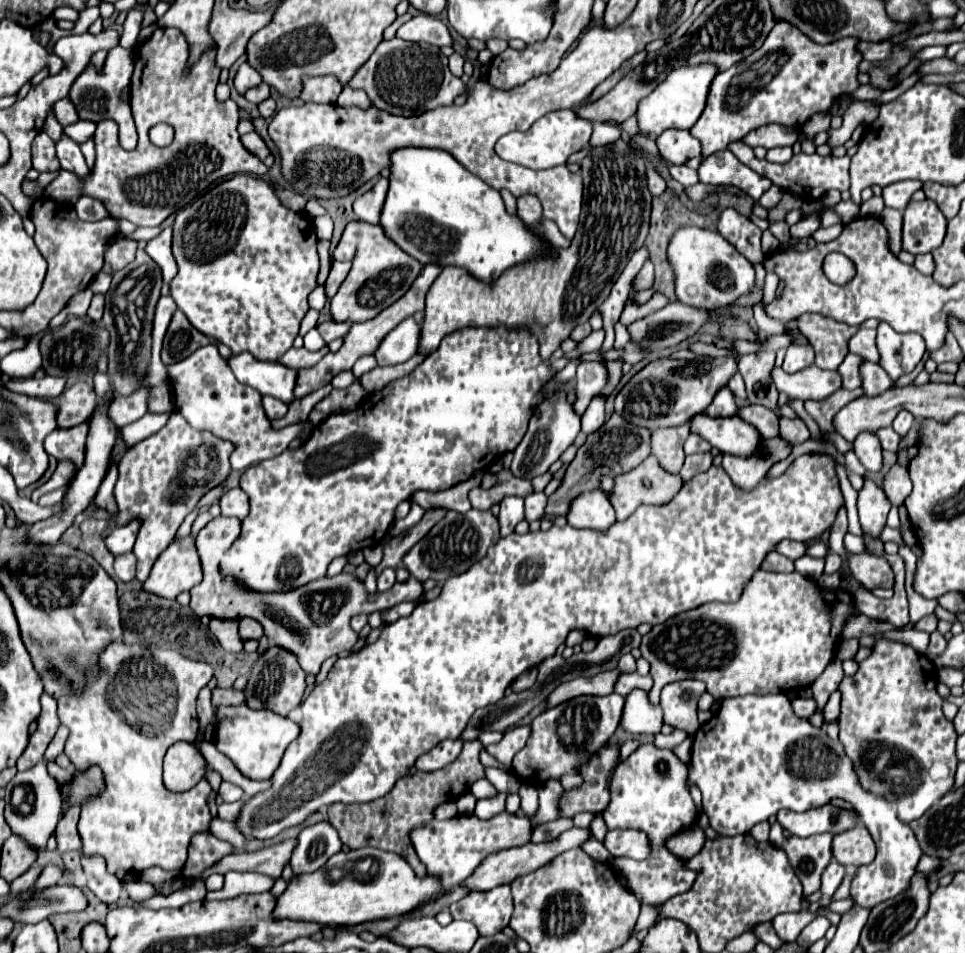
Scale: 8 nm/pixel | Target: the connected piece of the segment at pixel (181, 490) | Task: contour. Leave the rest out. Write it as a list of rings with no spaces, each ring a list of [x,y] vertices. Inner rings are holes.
[[[172,413],[166,427],[162,427],[152,437],[136,443],[118,463],[118,481],[114,487],[114,497],[118,503],[120,521],[130,521],[134,517],[144,519],[138,539],[134,545],[134,555],[138,557],[136,579],[144,581],[160,557],[160,553],[170,545],[176,535],[176,529],[184,517],[196,507],[200,497],[226,481],[230,473],[228,457],[234,451],[234,445],[212,437],[212,433],[194,431],[180,413]]]

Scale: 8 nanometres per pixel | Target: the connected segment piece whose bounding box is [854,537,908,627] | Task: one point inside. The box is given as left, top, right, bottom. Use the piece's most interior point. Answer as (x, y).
(895, 610)

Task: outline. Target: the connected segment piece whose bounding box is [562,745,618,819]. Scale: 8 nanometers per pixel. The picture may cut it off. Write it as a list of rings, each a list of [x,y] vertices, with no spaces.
[[[606,745],[606,749],[600,749],[596,755],[596,761],[580,773],[584,777],[584,785],[574,791],[566,791],[564,805],[562,805],[562,817],[574,817],[580,811],[604,811],[610,801],[610,789],[606,779],[612,775],[618,759],[618,747]]]

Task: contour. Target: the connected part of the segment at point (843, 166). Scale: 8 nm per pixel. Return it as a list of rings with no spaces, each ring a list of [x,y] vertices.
[[[736,141],[732,145],[728,145],[728,149],[744,163],[748,165],[750,169],[756,169],[756,173],[760,173],[762,177],[768,177],[774,185],[778,185],[780,189],[784,191],[790,191],[790,193],[800,193],[802,197],[814,197],[818,199],[820,195],[824,195],[826,191],[830,189],[838,189],[838,191],[846,191],[850,187],[850,179],[848,179],[848,167],[850,167],[850,157],[844,155],[844,157],[834,157],[834,155],[828,155],[828,157],[822,157],[818,153],[814,155],[806,155],[806,153],[798,153],[794,155],[788,163],[784,165],[778,165],[778,163],[770,163],[766,159],[756,159],[756,155],[752,153],[752,147]]]

